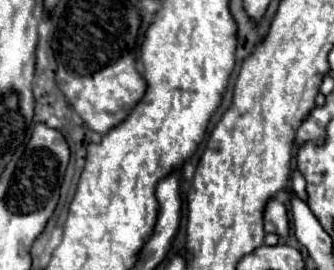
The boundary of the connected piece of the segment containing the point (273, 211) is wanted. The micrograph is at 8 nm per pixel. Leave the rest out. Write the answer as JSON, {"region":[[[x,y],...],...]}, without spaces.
{"region":[[[270,199],[266,205],[264,213],[264,229],[266,233],[274,233],[280,239],[284,239],[290,231],[290,219],[288,219],[288,209],[284,207],[282,201]]]}

